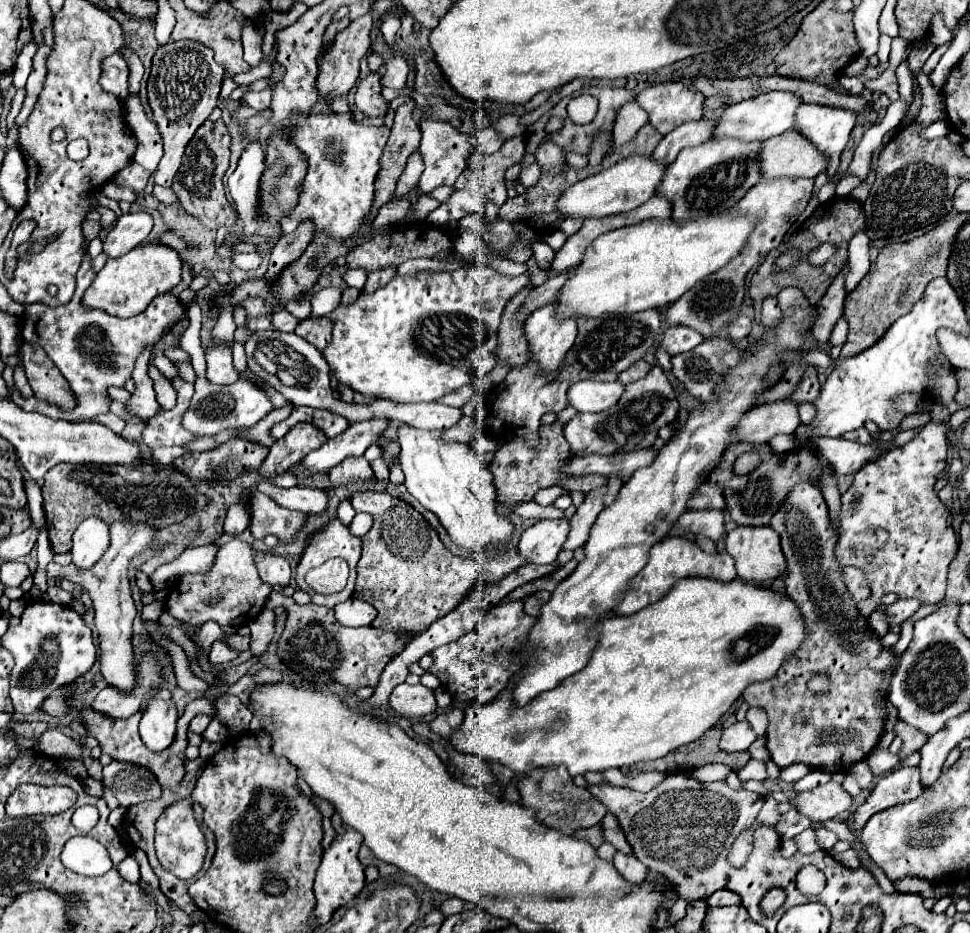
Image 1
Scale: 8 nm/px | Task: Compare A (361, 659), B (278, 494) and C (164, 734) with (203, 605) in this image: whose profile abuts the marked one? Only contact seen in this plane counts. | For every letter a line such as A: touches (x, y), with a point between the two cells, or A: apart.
A: touches (261, 577)
B: apart
C: apart

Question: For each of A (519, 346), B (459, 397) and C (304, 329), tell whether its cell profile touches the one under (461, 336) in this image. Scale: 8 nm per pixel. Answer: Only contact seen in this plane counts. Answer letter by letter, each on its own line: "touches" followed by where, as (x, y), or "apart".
A: touches (500, 320)
B: touches (455, 389)
C: touches (331, 333)

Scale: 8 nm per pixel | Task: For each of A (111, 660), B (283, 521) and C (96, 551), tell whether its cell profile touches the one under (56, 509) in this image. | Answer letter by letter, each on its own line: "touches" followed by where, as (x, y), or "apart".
A: touches (136, 522)
B: apart
C: touches (81, 521)

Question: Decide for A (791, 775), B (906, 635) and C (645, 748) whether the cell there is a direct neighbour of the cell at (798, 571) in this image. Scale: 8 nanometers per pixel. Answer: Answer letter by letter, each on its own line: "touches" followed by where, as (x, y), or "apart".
A: touches (797, 763)
B: touches (894, 652)
C: touches (790, 656)

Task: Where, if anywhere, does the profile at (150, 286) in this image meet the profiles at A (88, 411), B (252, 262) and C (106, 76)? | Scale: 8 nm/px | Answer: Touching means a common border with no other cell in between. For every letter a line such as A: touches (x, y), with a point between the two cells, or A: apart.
A: touches (109, 313)
B: apart
C: apart

